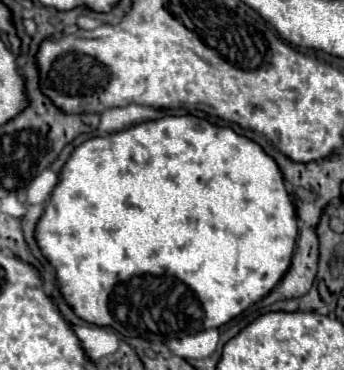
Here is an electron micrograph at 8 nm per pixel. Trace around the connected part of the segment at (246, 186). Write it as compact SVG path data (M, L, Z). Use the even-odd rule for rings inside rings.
M184 115L144 121L130 129L106 137L92 137L78 145L60 171L60 181L50 193L50 199L44 207L44 215L36 223L34 237L42 255L56 269L56 279L66 303L80 319L94 325L112 327L124 337L168 341L212 327L220 327L222 323L236 317L242 309L262 299L290 267L294 241L298 237L298 219L292 199L284 187L282 173L274 159L262 151L262 147L234 133L232 129L218 129L206 119Z

